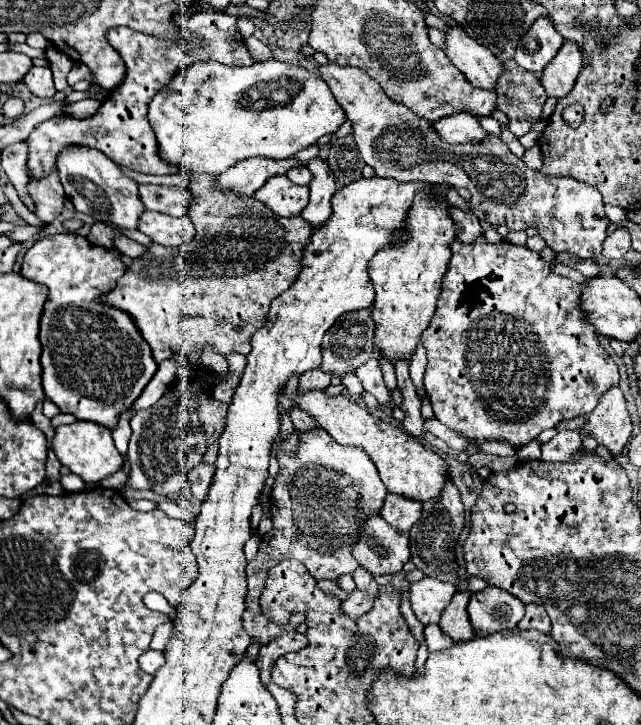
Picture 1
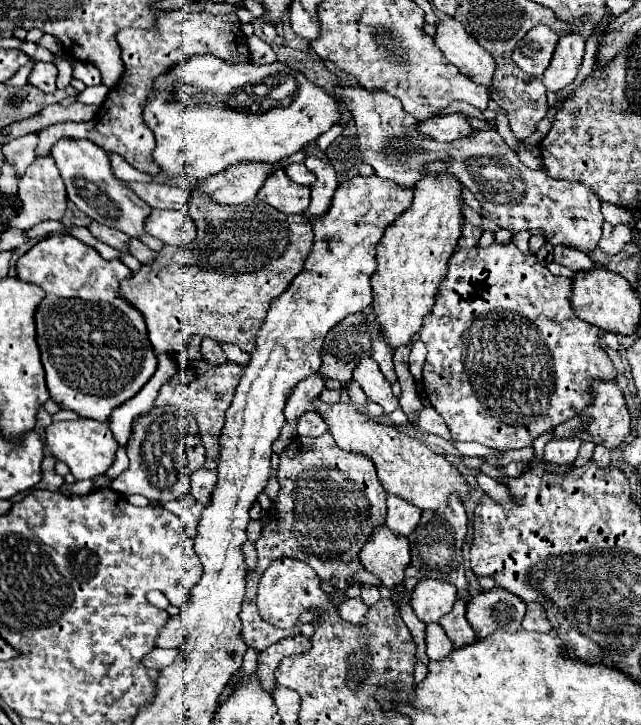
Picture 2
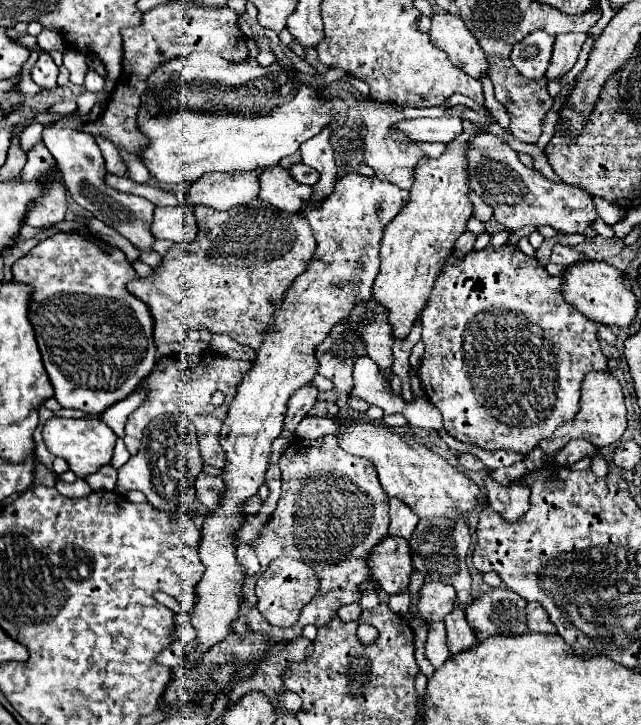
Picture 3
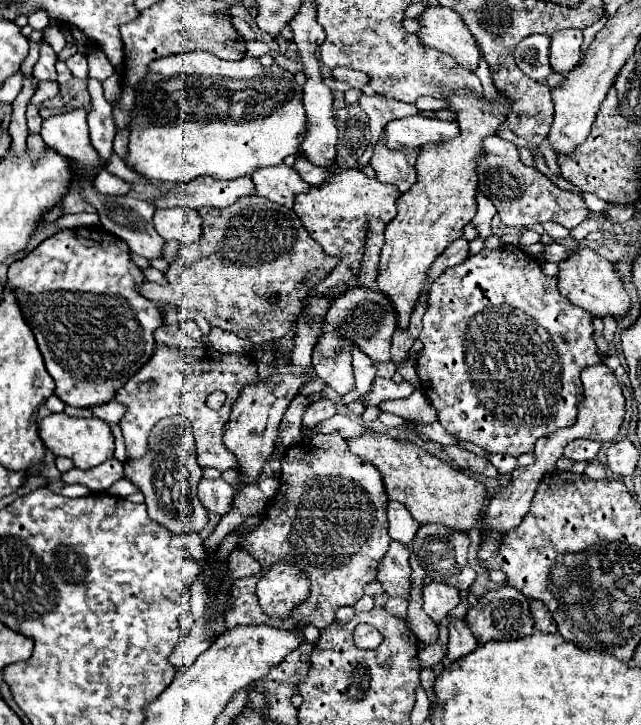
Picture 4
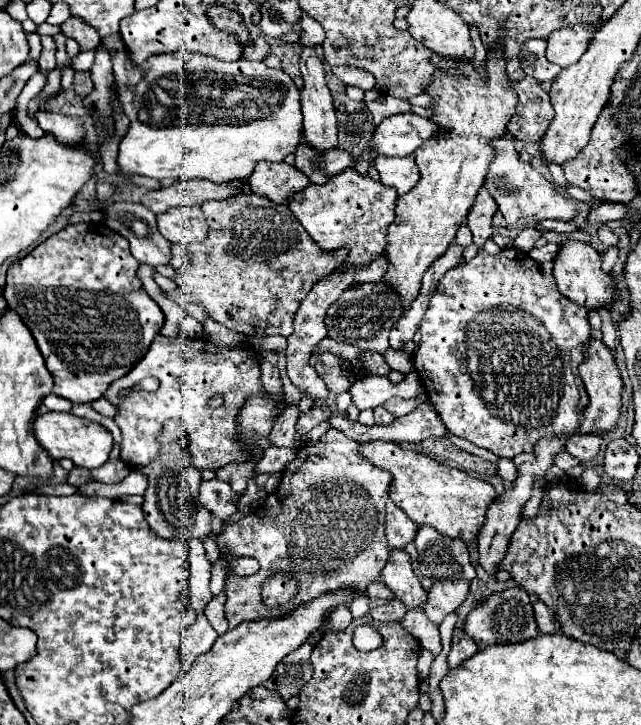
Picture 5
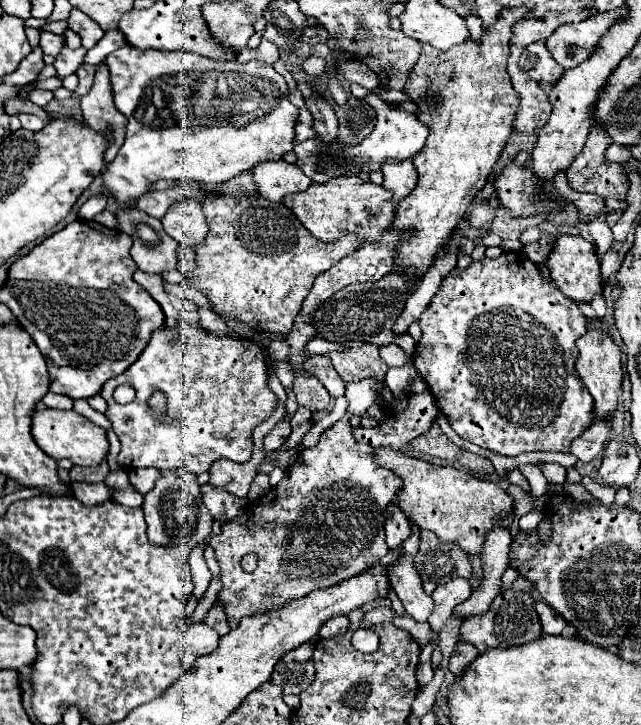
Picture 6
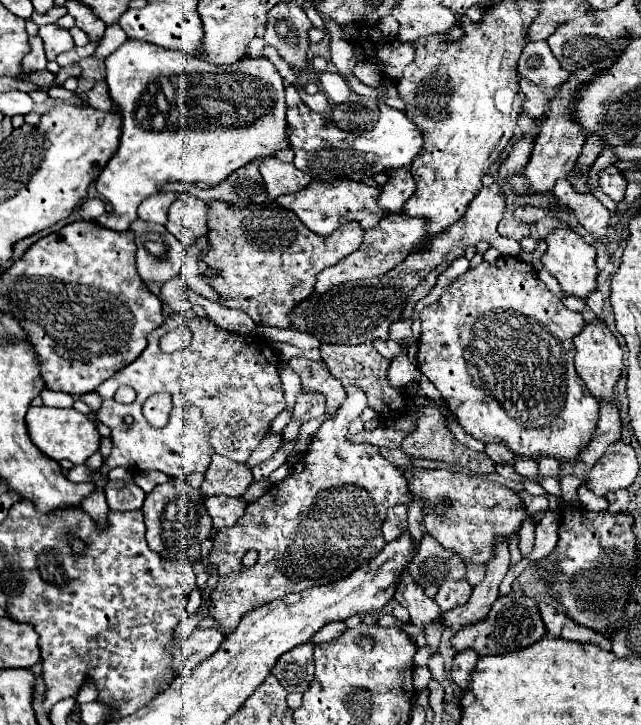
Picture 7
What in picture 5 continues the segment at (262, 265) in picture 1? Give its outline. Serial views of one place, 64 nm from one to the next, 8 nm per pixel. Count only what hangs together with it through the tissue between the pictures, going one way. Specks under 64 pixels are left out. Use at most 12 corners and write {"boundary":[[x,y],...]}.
{"boundary":[[288,206],[200,208],[208,238],[176,270],[180,306],[244,336],[292,334],[346,260]]}

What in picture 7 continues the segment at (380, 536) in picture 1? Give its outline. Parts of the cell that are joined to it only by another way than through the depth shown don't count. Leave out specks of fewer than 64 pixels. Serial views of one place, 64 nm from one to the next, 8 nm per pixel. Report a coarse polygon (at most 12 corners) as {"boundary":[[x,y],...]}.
{"boundary":[[400,574],[394,598],[410,612],[410,622],[426,628],[440,608],[412,580]]}

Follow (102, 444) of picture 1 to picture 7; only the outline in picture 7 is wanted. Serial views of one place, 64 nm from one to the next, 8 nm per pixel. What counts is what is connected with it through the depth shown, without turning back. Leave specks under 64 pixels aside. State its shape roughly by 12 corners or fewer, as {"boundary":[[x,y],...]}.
{"boundary":[[32,406],[32,442],[52,460],[86,464],[100,432],[74,408]]}

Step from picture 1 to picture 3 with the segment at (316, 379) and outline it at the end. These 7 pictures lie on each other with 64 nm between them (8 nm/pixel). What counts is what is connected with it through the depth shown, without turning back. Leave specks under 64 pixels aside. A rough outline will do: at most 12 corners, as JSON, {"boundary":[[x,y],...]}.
{"boundary":[[298,388],[288,400],[284,428],[294,432],[316,404],[318,388]]}

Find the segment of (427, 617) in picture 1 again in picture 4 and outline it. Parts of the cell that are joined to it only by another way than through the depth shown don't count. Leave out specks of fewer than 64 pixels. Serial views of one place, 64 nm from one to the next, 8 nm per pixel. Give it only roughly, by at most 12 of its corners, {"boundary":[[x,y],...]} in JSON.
{"boundary":[[442,582],[422,588],[426,614],[439,624],[460,604],[460,592]]}

